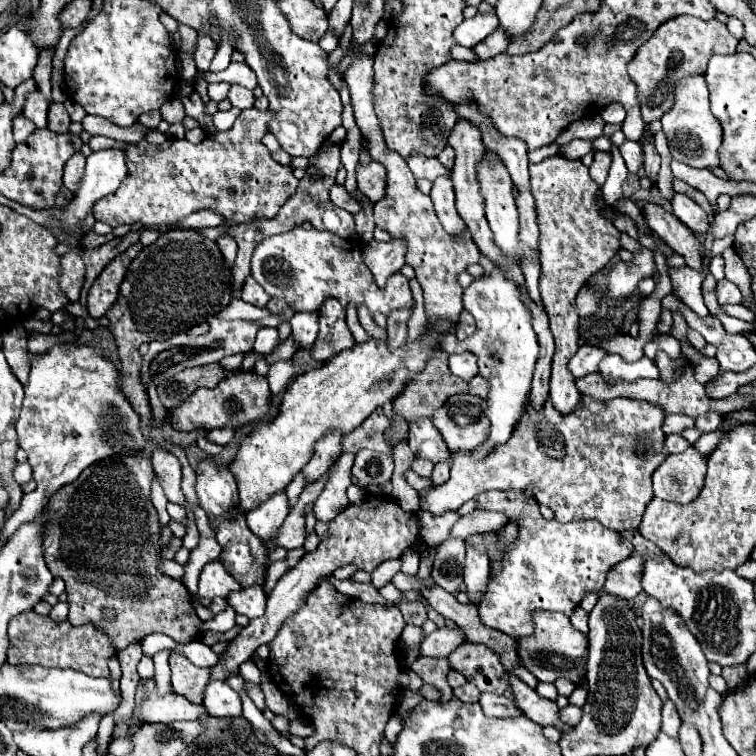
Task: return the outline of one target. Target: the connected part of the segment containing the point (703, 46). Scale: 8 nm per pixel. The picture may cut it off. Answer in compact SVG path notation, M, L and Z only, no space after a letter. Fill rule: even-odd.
M679 15L661 25L653 37L637 51L629 61L629 75L637 83L641 93L641 115L649 125L653 119L661 119L675 105L675 85L677 81L691 75L705 75L705 67L715 53L735 53L739 39L735 39L727 25L717 19L697 19L689 15Z

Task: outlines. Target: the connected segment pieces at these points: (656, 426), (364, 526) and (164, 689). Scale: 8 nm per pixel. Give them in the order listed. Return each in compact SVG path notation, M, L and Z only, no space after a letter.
M583 397L581 407L573 411L573 415L557 415L549 399L545 407L533 415L527 403L525 415L505 447L497 447L497 451L481 463L473 463L467 453L457 453L451 463L451 479L423 491L419 509L443 515L485 491L523 491L531 485L535 499L553 509L557 521L597 519L617 531L637 529L645 507L653 499L651 475L665 455L637 459L637 455L633 455L633 443L639 437L647 437L653 439L655 447L661 447L661 439L665 439L661 431L663 421L665 411L659 405L621 397L607 401L605 407L591 397Z
M365 497L363 503L349 505L329 523L329 539L321 543L313 553L305 553L303 559L297 563L297 567L293 567L279 579L277 587L267 599L265 615L261 619L249 621L249 625L237 635L237 639L229 643L229 649L223 653L223 661L211 667L211 679L225 679L225 673L229 671L237 673L239 665L247 661L259 645L269 643L279 633L283 623L305 605L307 597L317 589L321 579L333 575L337 567L355 565L357 569L371 573L379 563L387 559L399 559L419 539L421 537L417 515L405 513L393 499Z
M162 650L152 657L155 668L154 679L161 695L165 695L171 690L169 656L170 653L167 650Z

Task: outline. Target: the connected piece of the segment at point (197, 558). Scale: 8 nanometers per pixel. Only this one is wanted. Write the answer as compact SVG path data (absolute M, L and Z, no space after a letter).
M195 507L193 513L195 513L195 523L197 523L201 541L199 541L199 545L191 551L189 561L187 561L187 565L183 567L183 584L190 593L196 594L198 591L199 575L203 567L209 563L209 561L217 561L223 549L221 549L219 541L215 539L213 531L211 531L211 527L209 527L209 523L207 523L207 515L201 513L199 507Z

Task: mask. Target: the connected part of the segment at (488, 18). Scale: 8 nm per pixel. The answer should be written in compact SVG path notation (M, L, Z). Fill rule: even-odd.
M477 13L473 19L465 19L461 25L455 27L453 37L463 47L475 47L487 35L497 29L497 15L495 13Z

